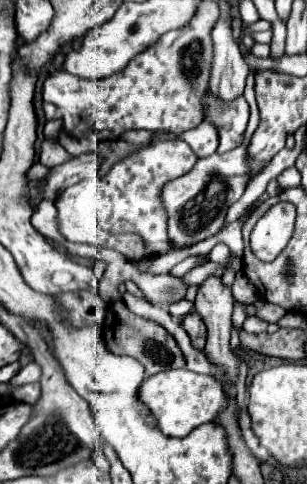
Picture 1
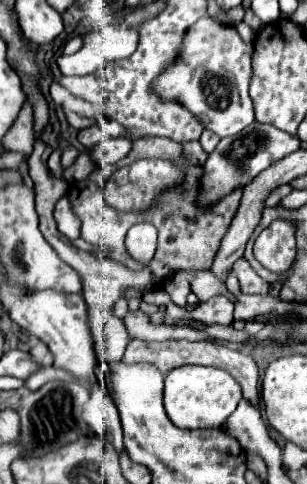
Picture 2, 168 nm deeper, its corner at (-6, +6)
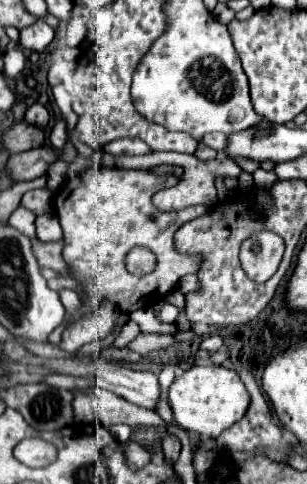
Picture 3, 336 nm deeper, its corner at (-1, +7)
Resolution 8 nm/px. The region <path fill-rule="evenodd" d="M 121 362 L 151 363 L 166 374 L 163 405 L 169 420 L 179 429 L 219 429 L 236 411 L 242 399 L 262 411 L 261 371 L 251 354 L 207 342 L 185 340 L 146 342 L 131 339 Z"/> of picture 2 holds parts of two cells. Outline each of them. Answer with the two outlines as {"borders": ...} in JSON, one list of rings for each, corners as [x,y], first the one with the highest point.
{"borders":[[[[131,339],[126,347],[121,362],[126,364],[151,363],[163,374],[168,374],[173,369],[182,366],[213,366],[217,369],[227,371],[238,381],[243,391],[243,399],[253,405],[256,410],[262,411],[262,402],[260,394],[261,371],[252,358],[251,354],[243,354],[240,351],[234,351],[229,347],[223,347],[207,342],[190,342],[185,340],[164,341],[164,342],[146,342],[139,339]]],[[[182,366],[164,379],[163,405],[169,420],[179,429],[219,429],[243,399],[238,381],[227,371],[213,366]]]]}

